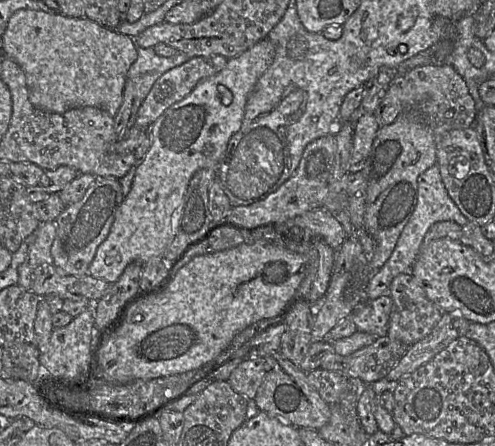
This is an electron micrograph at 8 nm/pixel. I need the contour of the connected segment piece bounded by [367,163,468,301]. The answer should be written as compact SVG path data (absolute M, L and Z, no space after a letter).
M435 163L418 177L417 202L415 208L404 226L395 248L388 260L381 269L370 278L367 287L367 299L372 301L379 296L388 293L392 280L402 273L410 273L410 270L420 253L422 241L430 229L436 222L454 221L461 227L467 224L468 219L460 212L457 205L449 196L445 185L443 184L439 166Z

